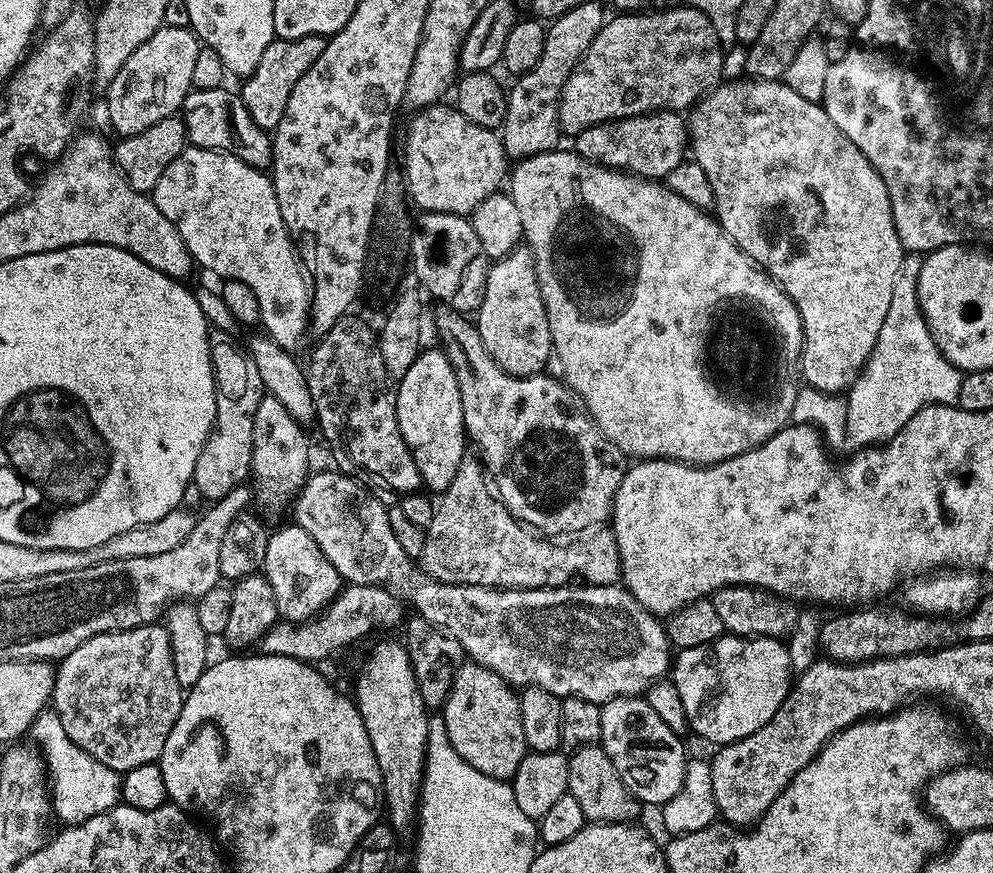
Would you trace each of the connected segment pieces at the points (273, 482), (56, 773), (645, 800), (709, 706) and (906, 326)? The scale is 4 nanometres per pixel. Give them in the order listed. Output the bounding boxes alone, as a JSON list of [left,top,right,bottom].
[[250,395,310,512],[38,710,121,825],[600,696,684,806],[670,634,794,746],[844,255,962,450]]

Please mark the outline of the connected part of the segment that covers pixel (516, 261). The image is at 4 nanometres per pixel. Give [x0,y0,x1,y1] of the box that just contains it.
[474,246,553,376]

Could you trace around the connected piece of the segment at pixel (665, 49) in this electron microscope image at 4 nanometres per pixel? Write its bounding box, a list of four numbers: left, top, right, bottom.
[558,6,725,137]

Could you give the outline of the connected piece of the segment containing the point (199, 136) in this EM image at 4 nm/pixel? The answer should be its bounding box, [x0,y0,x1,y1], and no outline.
[182,87,272,170]

